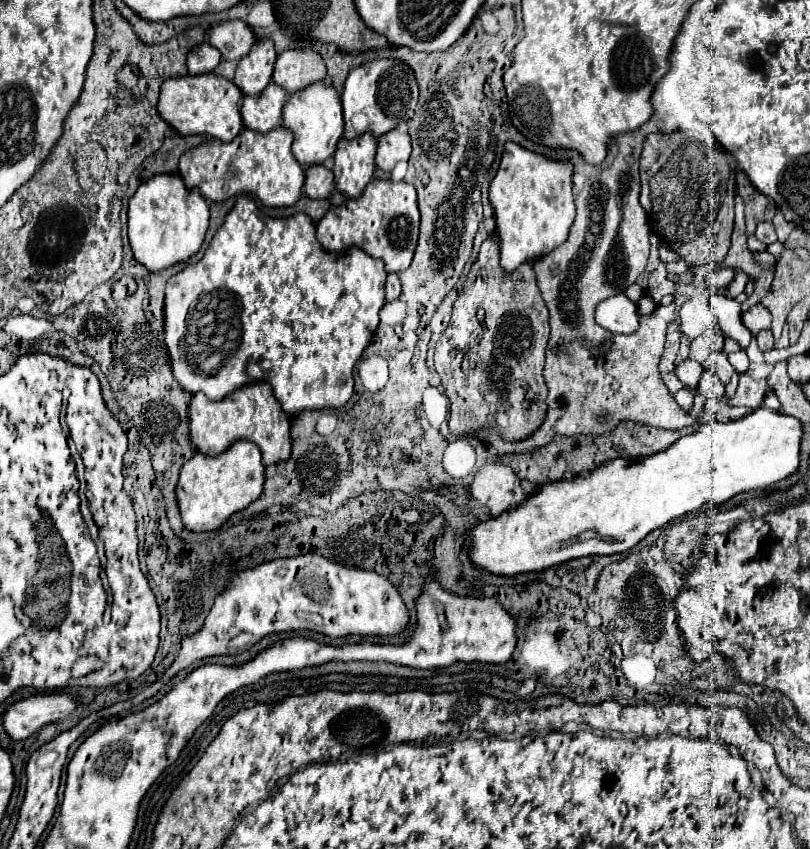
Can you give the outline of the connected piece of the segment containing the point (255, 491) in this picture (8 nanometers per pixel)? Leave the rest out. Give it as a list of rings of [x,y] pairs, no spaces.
[[[238,440],[218,456],[204,456],[196,452],[182,466],[180,480],[176,486],[184,526],[194,532],[220,528],[234,512],[248,508],[262,494],[262,486],[264,486],[264,464],[256,444],[248,440]]]

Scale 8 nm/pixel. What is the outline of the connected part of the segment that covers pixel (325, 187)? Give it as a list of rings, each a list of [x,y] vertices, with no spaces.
[[[322,164],[308,166],[308,168],[306,168],[304,192],[306,192],[310,198],[330,200],[332,204],[342,204],[342,202],[346,200],[346,196],[336,190],[332,170],[328,170],[328,168],[322,166]]]

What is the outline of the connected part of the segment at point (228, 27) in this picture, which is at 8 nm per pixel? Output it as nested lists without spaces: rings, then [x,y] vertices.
[[[230,20],[226,24],[214,26],[210,32],[210,46],[216,46],[220,50],[222,60],[244,58],[250,52],[254,42],[256,36],[252,28],[240,20]]]

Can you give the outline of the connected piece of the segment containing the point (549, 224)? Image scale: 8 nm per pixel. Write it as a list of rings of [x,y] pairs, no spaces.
[[[514,142],[506,144],[498,174],[488,190],[500,238],[500,266],[504,270],[512,272],[520,262],[532,262],[566,242],[574,222],[572,172],[574,166],[568,160],[544,158]]]

